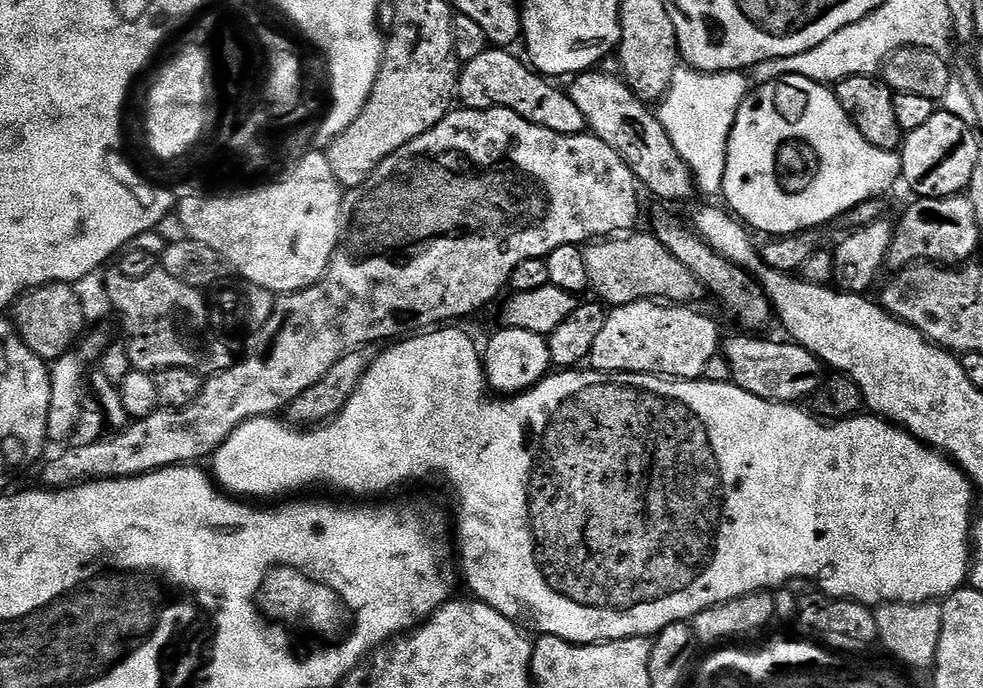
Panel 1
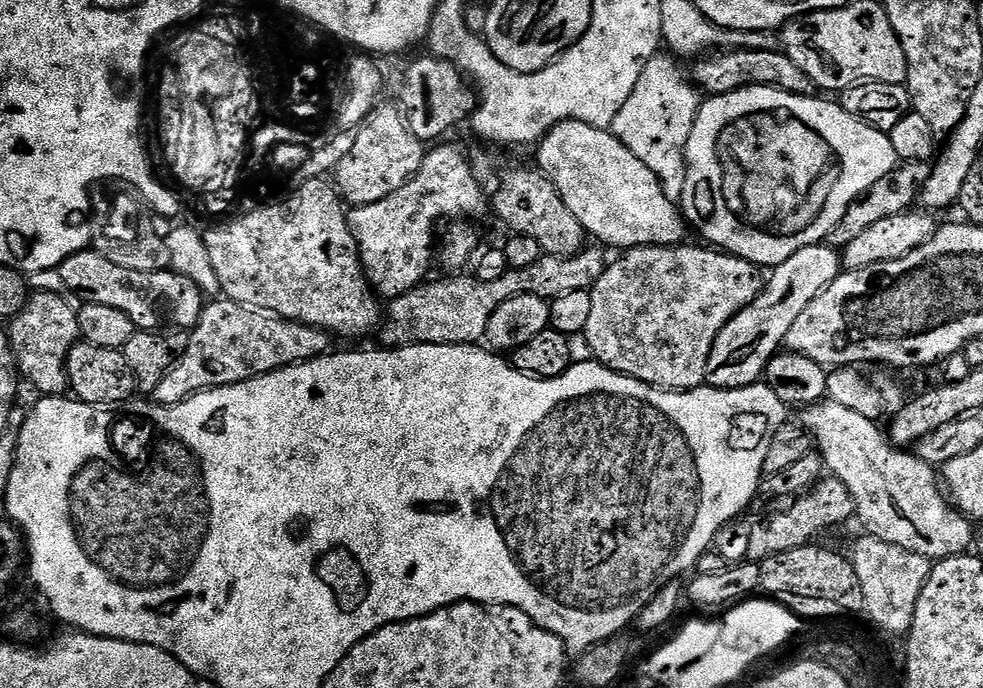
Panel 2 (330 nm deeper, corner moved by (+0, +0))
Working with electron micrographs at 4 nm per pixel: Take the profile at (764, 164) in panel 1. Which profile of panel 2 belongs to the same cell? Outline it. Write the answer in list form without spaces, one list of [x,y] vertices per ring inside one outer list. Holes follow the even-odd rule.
[[[754,86],[753,88],[739,88],[738,90],[727,92],[721,96],[709,95],[707,99],[701,103],[700,112],[696,116],[696,121],[694,122],[694,130],[688,139],[688,149],[684,152],[684,159],[688,161],[688,177],[686,178],[686,186],[684,187],[684,195],[682,197],[682,215],[691,227],[693,224],[693,226],[696,227],[706,239],[708,239],[705,241],[707,241],[709,245],[715,246],[717,249],[725,252],[731,252],[733,256],[740,256],[744,260],[749,260],[751,264],[763,266],[765,269],[771,270],[775,268],[777,264],[786,262],[786,258],[790,258],[790,254],[798,254],[798,250],[802,250],[806,246],[827,241],[828,235],[830,235],[830,233],[834,230],[834,226],[838,226],[838,222],[842,222],[842,218],[846,214],[848,207],[864,195],[864,192],[868,189],[864,184],[864,176],[842,176],[840,180],[832,180],[832,184],[828,184],[828,188],[800,188],[800,186],[798,186],[798,182],[794,180],[794,182],[792,182],[792,186],[790,186],[790,192],[792,192],[792,196],[794,196],[792,206],[790,206],[790,208],[786,208],[786,202],[782,202],[782,212],[776,212],[772,218],[760,220],[760,212],[758,212],[758,208],[756,208],[756,206],[764,206],[764,208],[766,208],[766,212],[768,212],[768,206],[772,206],[772,204],[768,204],[768,202],[756,202],[756,194],[754,194],[754,190],[748,190],[748,180],[756,176],[756,174],[754,174],[754,170],[752,170],[752,162],[754,162],[754,160],[758,160],[758,164],[760,164],[762,160],[768,160],[770,164],[778,164],[778,160],[788,158],[788,156],[780,156],[780,152],[778,152],[780,148],[776,148],[776,146],[780,146],[778,142],[784,142],[782,138],[784,138],[784,134],[786,134],[786,132],[790,132],[790,134],[792,134],[792,132],[794,132],[794,134],[798,134],[798,132],[800,132],[800,134],[802,134],[802,130],[806,130],[806,132],[818,132],[818,130],[820,130],[820,146],[818,146],[818,148],[820,148],[822,152],[826,152],[826,124],[853,123],[852,116],[846,109],[841,108],[839,103],[832,101],[831,104],[828,100],[815,100],[814,97],[815,95],[812,94],[807,96],[795,96],[794,94],[783,92],[777,88]]]

